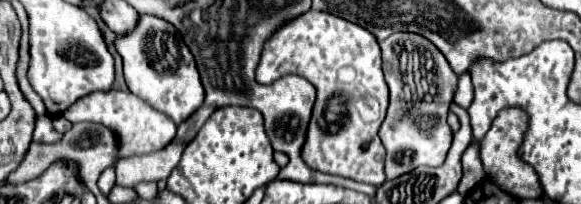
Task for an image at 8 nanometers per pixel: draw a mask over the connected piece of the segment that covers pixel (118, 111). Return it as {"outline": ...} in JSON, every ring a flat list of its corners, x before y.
{"outline":[[109,90,109,92,89,94,89,96,77,100,77,104,73,104,69,110,65,110,63,116,71,122,81,122,81,120,101,122,107,128,111,128,113,132,117,132,117,136,121,136,121,156,119,158,155,152,159,148,163,148,167,142,171,142,171,138,177,132,177,126,173,124,173,120,169,120,165,114,157,112,155,108,151,108,147,102,143,102,141,98,137,98,131,92]]}

